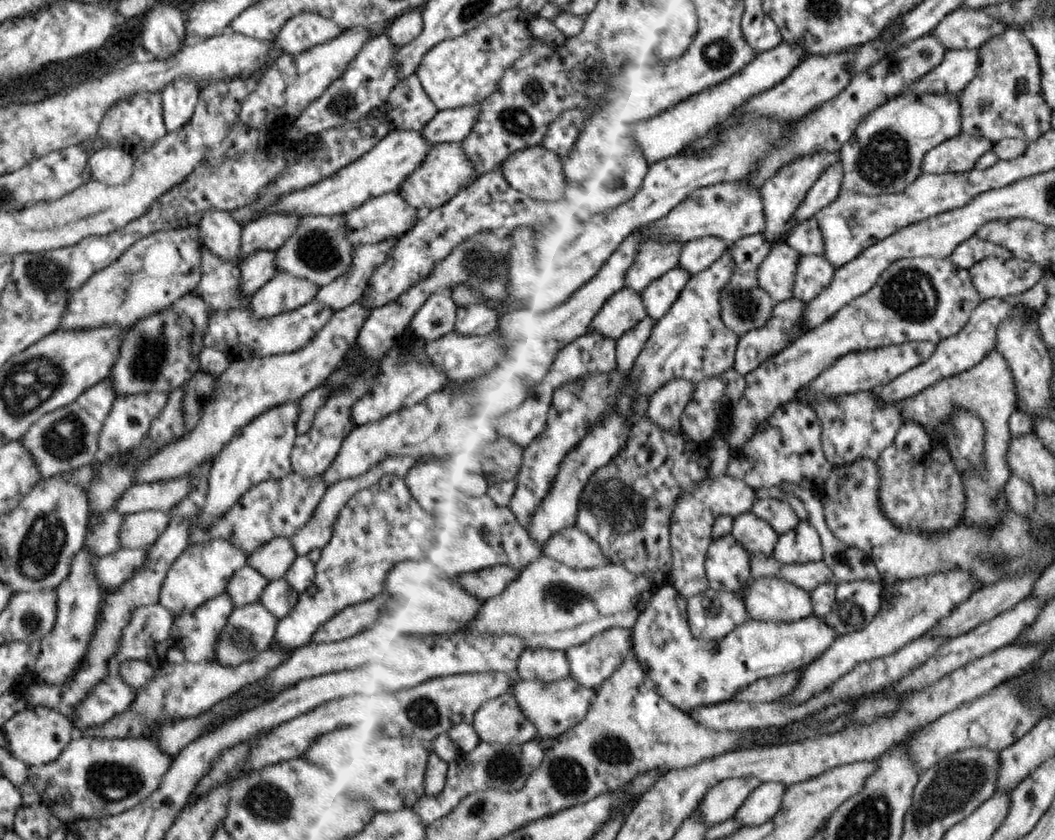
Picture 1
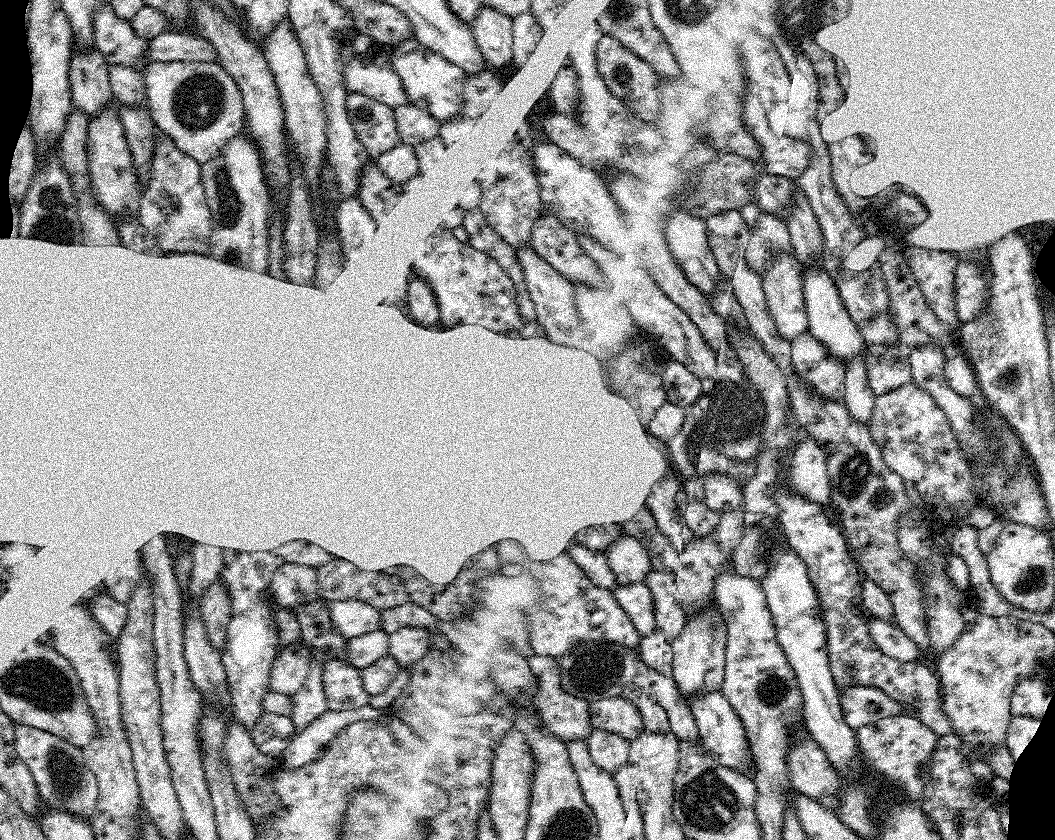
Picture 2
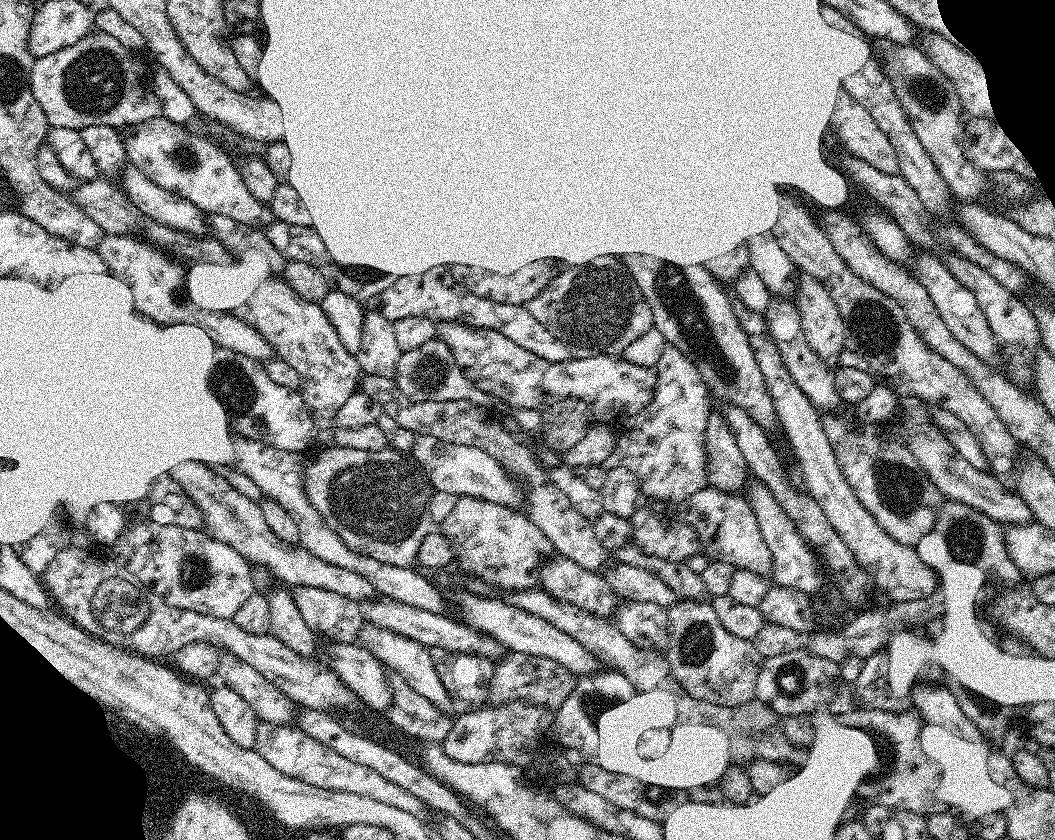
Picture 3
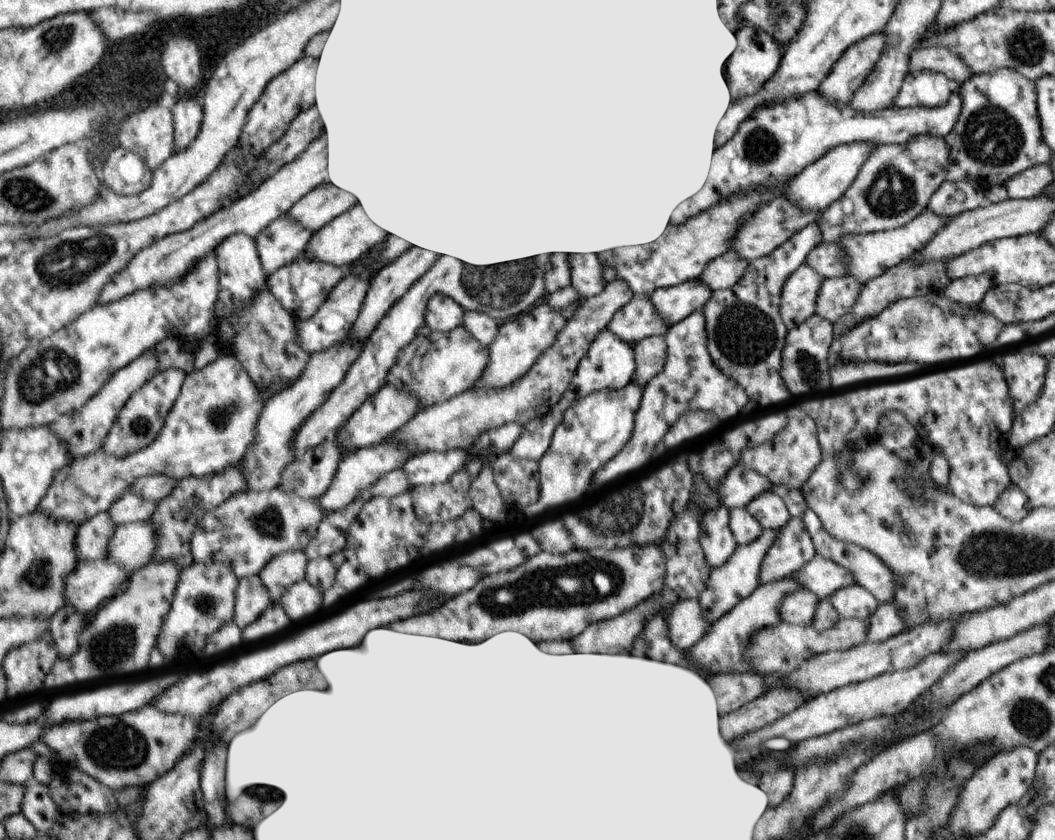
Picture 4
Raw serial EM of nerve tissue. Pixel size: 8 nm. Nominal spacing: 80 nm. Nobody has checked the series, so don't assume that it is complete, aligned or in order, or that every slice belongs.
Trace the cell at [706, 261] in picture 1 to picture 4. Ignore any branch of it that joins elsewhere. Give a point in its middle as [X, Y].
[723, 273]

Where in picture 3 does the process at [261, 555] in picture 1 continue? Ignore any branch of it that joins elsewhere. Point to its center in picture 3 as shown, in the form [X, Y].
[742, 620]

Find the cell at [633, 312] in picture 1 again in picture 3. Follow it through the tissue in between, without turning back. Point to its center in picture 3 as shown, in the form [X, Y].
[379, 355]

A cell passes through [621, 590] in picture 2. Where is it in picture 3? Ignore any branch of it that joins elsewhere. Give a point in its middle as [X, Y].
[345, 314]

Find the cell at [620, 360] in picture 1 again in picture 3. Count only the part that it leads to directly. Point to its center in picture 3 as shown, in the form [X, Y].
[412, 333]

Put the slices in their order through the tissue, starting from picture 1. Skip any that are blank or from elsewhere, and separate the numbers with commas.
1, 2, 4, 3

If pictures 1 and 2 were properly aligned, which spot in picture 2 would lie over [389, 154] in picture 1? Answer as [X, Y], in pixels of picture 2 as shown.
[845, 335]

